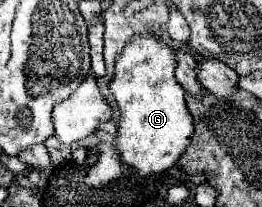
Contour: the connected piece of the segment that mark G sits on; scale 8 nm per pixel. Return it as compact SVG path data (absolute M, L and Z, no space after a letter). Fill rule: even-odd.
M135 37L123 53L117 57L115 65L115 77L109 83L109 91L113 99L117 101L117 107L121 111L117 135L115 135L115 149L119 159L129 167L129 177L145 179L151 175L161 175L169 167L177 163L177 159L183 155L183 151L189 147L193 137L193 119L191 113L185 107L185 91L175 79L175 57L169 45L163 45L157 41L157 37Z

